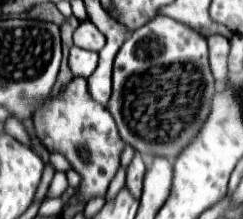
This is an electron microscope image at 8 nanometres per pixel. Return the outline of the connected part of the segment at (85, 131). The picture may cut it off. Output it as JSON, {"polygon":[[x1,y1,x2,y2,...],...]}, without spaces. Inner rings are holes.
{"polygon":[[72,78,72,82,62,90,56,100,46,100,34,116,34,126,36,136,42,140,42,144,50,152,62,152,72,168,82,176,82,186,78,190,80,200,88,202,94,196,106,194,108,184,120,166,120,152,124,150,124,140,116,130,112,114,88,96,84,78],[82,152,86,152,88,158,84,158]]}

